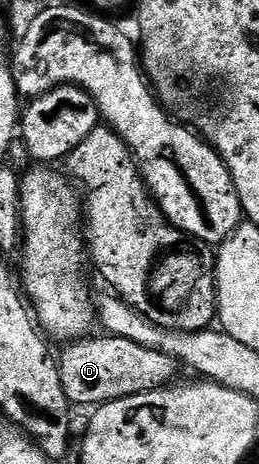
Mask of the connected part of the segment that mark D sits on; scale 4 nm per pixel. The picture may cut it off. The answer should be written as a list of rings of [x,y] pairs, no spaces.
[[[102,335],[96,340],[72,340],[64,347],[67,349],[63,353],[58,353],[61,386],[72,405],[108,404],[121,398],[129,398],[133,394],[145,394],[158,388],[166,388],[176,379],[174,376],[177,362],[169,354],[161,354],[161,350],[129,342],[129,338]]]

